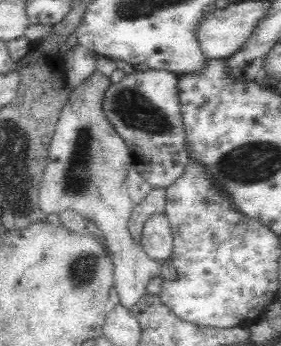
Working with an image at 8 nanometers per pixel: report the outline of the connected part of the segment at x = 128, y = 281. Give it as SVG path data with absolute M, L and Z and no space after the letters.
M96 72L90 75L80 86L70 91L70 99L62 109L53 139L48 148L48 157L43 178L39 189L39 207L46 215L62 212L78 214L87 222L94 222L96 229L106 238L106 243L111 250L114 265L114 287L120 297L120 305L129 309L138 300L147 294L148 280L161 274L161 264L152 260L138 242L130 235L130 216L134 203L128 193L128 170L133 166L126 143L114 132L110 121L102 115L100 102L104 98L104 90L110 86L110 79Z

